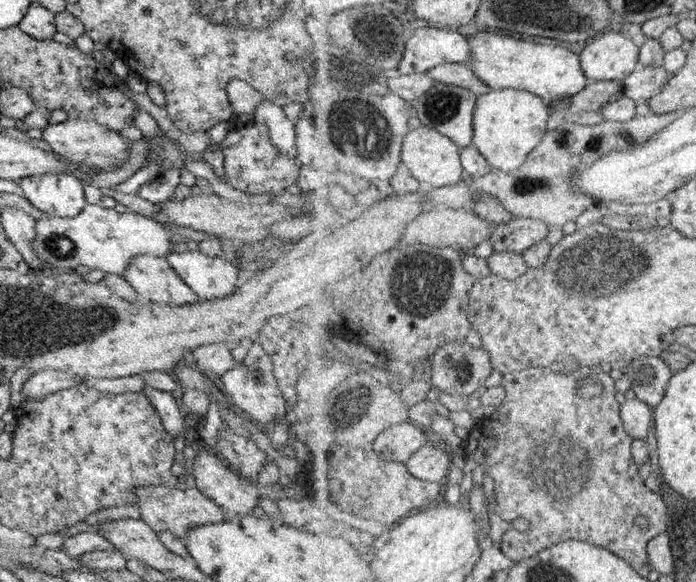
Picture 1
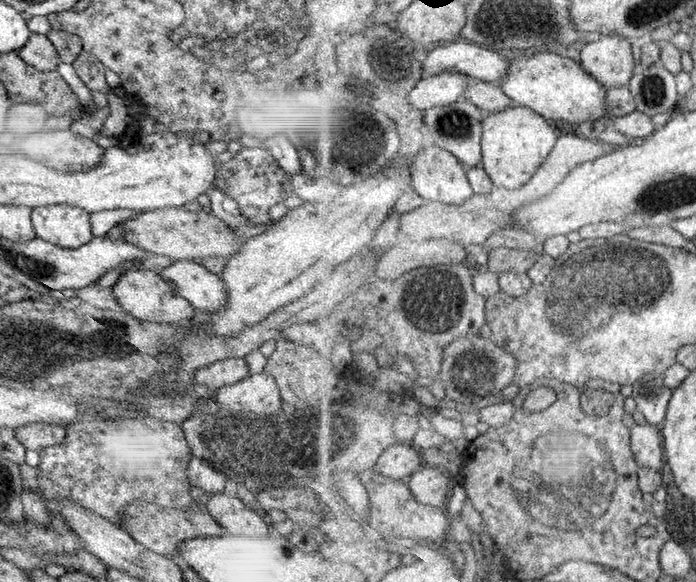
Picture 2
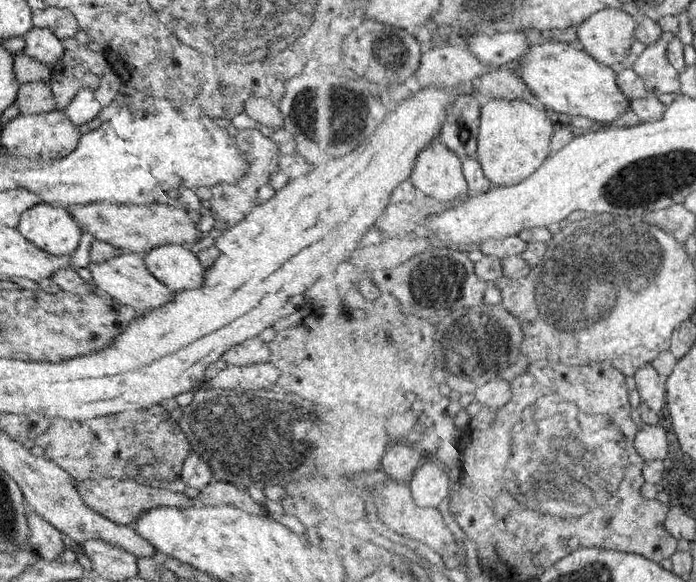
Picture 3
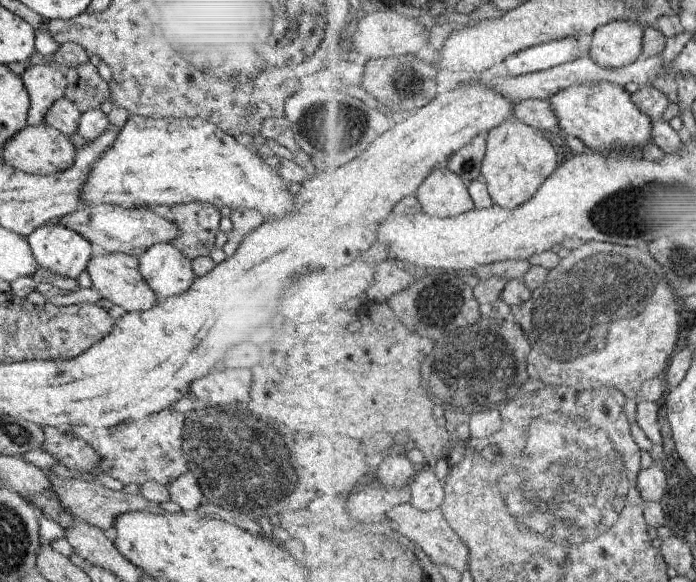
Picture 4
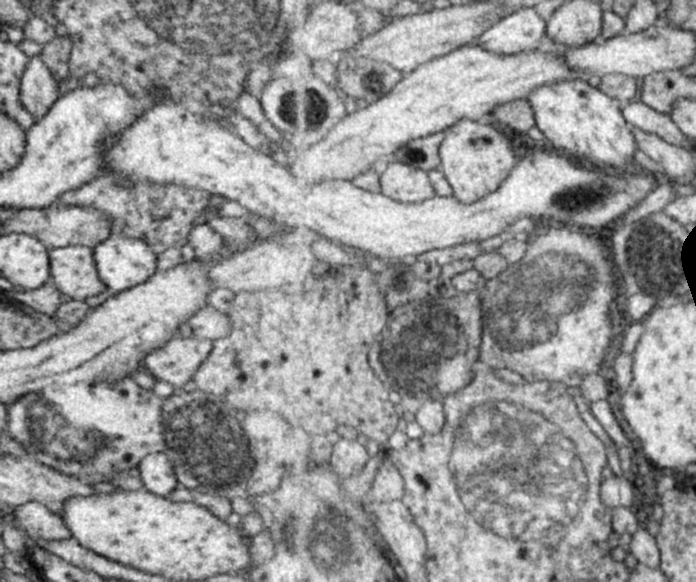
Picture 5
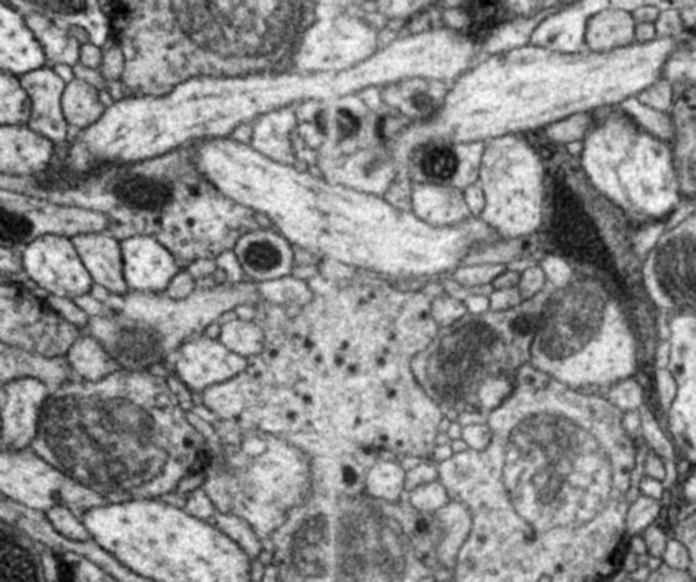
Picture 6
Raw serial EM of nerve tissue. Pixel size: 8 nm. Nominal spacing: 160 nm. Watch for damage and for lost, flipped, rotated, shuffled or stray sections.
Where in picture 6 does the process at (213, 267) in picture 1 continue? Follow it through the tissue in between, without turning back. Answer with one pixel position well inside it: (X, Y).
(146, 266)

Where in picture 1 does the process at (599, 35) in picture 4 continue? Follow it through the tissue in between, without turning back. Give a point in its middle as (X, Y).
(612, 57)

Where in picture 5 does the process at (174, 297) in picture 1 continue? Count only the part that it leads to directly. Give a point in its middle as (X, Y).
(72, 269)

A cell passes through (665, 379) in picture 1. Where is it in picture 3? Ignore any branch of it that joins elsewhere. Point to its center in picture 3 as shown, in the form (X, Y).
(651, 385)

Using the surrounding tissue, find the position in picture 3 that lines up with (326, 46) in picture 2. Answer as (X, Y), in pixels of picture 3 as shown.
(325, 30)

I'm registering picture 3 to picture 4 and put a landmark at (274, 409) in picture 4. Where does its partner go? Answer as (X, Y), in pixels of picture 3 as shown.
(283, 393)

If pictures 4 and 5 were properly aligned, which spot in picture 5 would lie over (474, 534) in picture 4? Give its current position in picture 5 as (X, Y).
(433, 531)

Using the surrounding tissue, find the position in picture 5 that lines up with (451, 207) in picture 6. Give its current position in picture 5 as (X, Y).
(414, 192)

